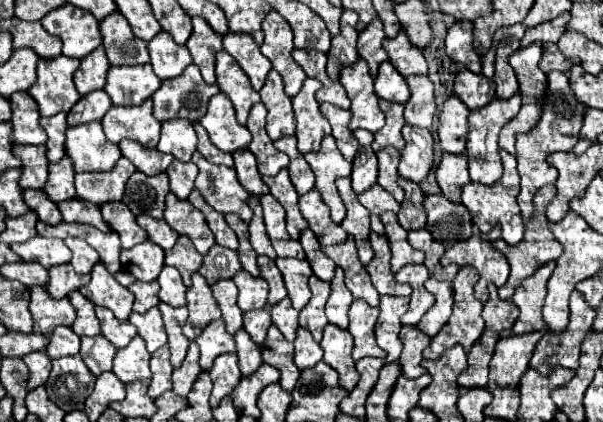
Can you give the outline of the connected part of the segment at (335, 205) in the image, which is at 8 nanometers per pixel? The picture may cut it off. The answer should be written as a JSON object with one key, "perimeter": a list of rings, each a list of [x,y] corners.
{"perimeter":[[[325,136],[321,142],[321,148],[317,152],[305,154],[305,160],[309,162],[309,166],[317,178],[315,188],[321,192],[323,202],[331,210],[331,220],[341,224],[341,220],[345,218],[345,206],[335,188],[335,180],[339,176],[351,174],[351,162],[341,158],[341,152],[337,150],[333,136]]]}

